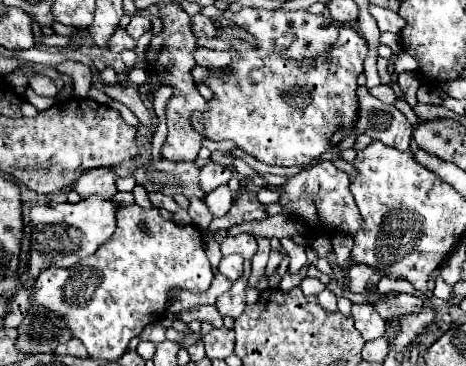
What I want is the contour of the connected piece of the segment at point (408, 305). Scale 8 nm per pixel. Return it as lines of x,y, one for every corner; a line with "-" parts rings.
397,294
397,298
393,300
387,300
387,302
375,302
373,308
385,318
393,318
393,316
399,316
399,314
413,314
413,312
419,312
423,306
423,300
413,296
413,294

